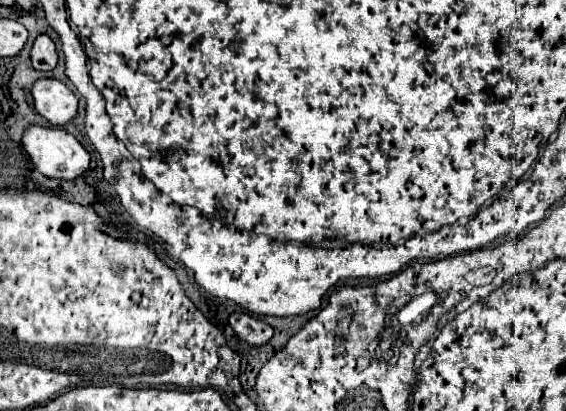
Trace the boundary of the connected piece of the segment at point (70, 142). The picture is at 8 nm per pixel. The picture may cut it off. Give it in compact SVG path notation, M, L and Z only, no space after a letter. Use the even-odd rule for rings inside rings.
M29 125L21 139L23 149L31 157L37 171L41 171L47 177L53 179L75 179L89 167L89 153L83 149L83 145L63 127L41 127L41 125Z

